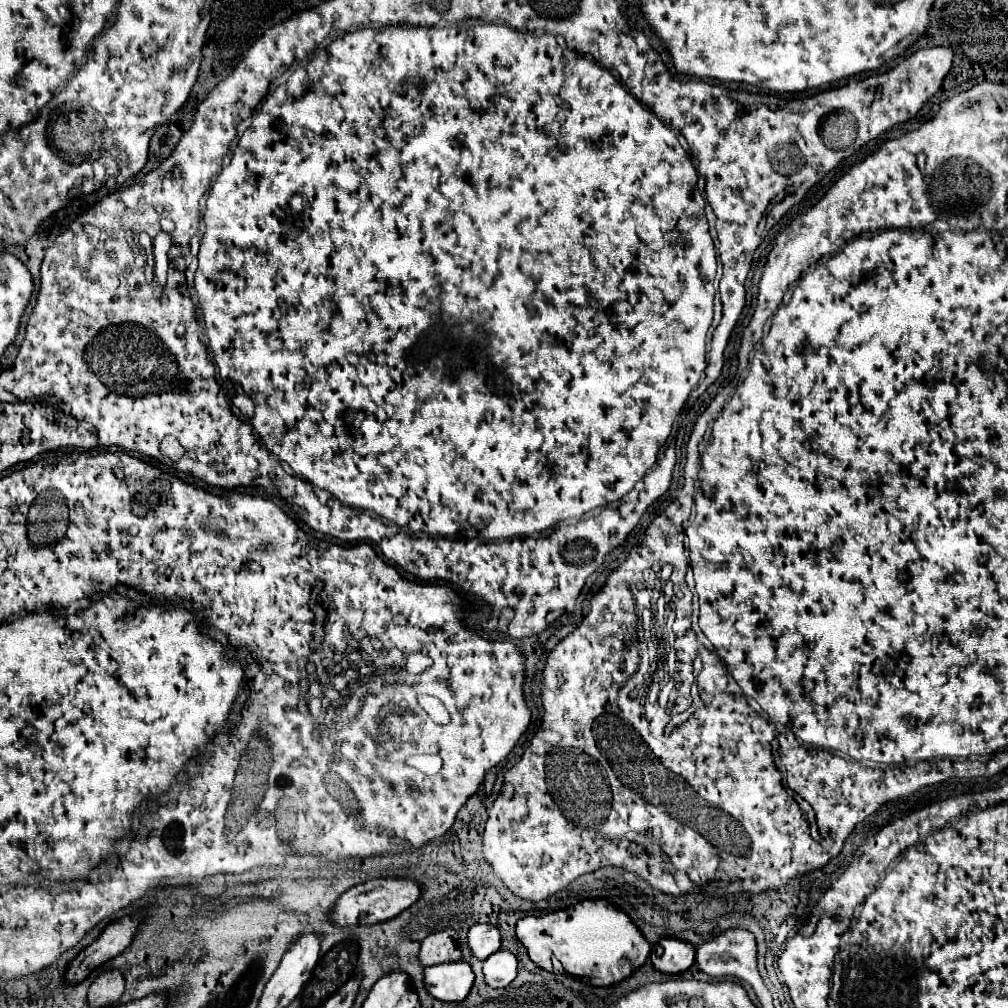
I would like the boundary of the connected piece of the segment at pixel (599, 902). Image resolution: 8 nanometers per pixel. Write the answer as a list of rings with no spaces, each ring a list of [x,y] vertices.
[[[606,898],[582,900],[558,912],[520,918],[516,924],[516,936],[538,968],[548,972],[560,972],[562,968],[596,986],[610,986],[628,978],[650,954],[650,944],[640,934],[638,926],[634,926],[628,914]]]

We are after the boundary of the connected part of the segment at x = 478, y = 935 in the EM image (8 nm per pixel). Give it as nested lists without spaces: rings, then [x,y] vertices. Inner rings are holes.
[[[474,924],[468,932],[468,944],[476,958],[486,960],[490,954],[502,948],[500,930],[492,924]]]

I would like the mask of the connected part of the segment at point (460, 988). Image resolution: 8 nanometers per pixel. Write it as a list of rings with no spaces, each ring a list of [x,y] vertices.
[[[448,962],[430,966],[424,970],[424,982],[428,992],[442,1002],[462,1002],[474,984],[474,972],[468,962]]]

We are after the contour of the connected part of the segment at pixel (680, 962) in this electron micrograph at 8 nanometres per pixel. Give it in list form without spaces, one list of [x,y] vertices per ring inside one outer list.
[[[660,938],[660,942],[652,946],[650,960],[660,972],[680,974],[694,964],[694,952],[696,948],[690,942],[678,938]]]

